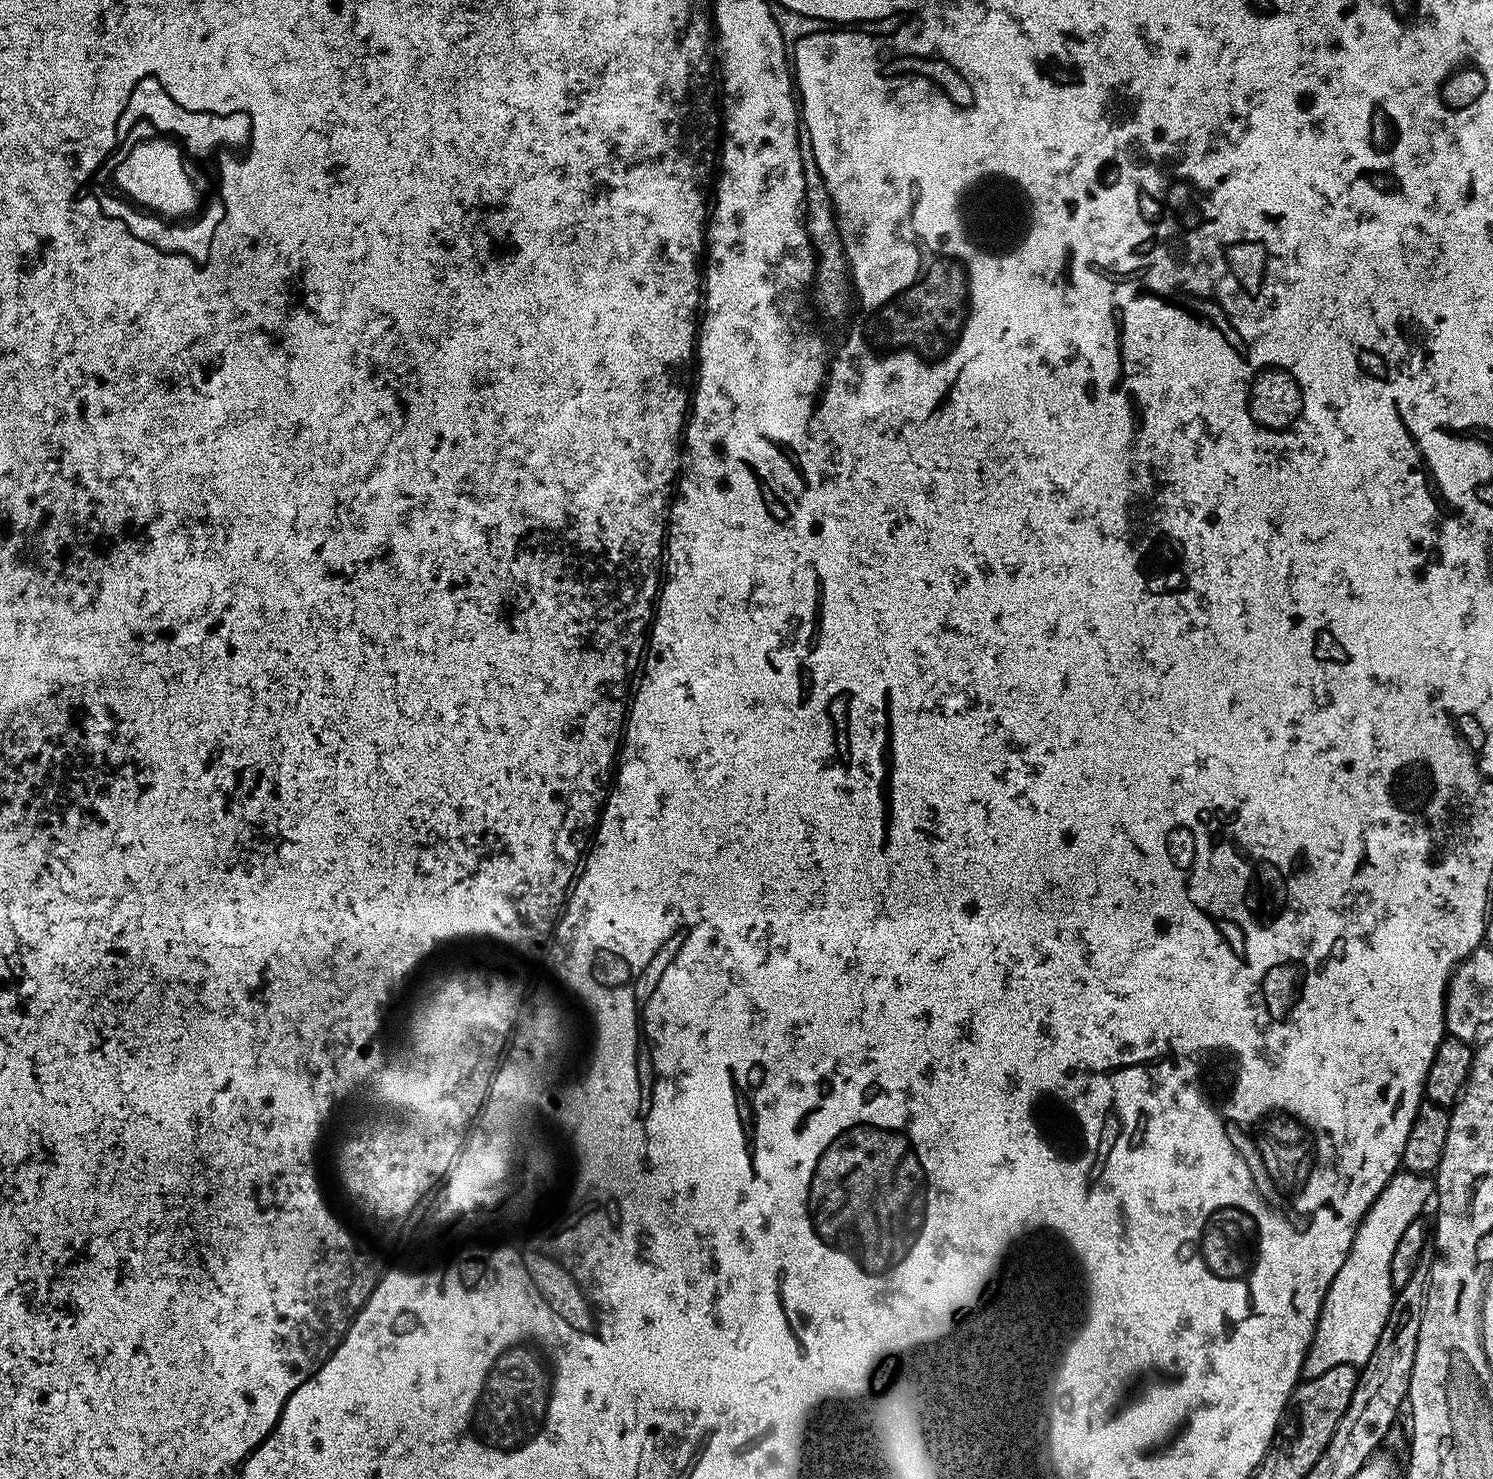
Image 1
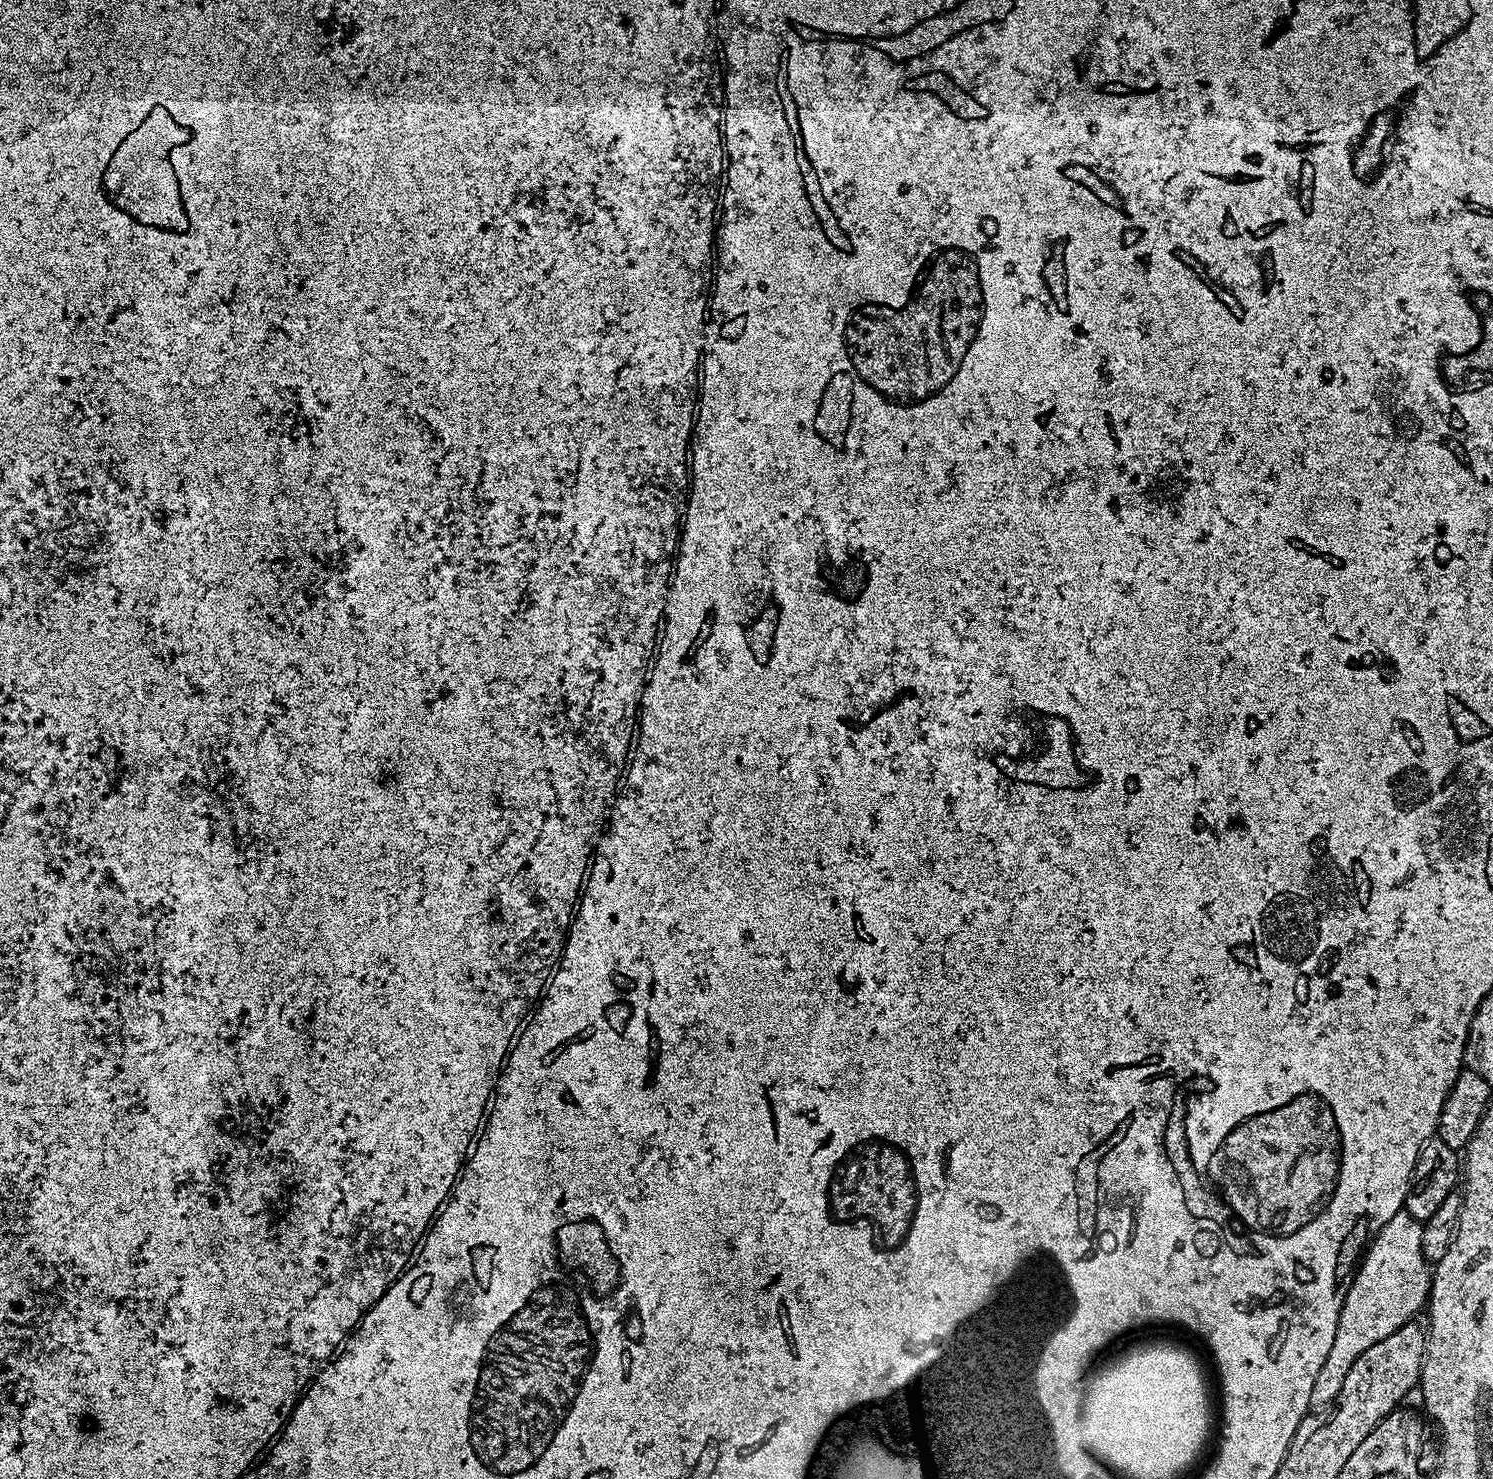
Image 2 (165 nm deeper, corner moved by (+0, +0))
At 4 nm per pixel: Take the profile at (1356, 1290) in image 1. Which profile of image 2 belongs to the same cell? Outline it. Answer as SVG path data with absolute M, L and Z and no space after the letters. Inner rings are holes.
M1402 1210L1371 1237L1347 1285L1338 1328L1334 1334L1334 1346L1330 1346L1330 1354L1326 1354L1326 1362L1322 1362L1318 1378L1314 1378L1309 1409L1327 1409L1335 1405L1336 1396L1342 1390L1342 1378L1346 1378L1350 1366L1354 1366L1358 1354L1370 1350L1374 1342L1390 1338L1394 1330L1409 1323L1415 1317L1412 1315L1427 1305L1428 1294L1432 1291L1432 1273L1421 1251L1422 1232L1421 1221Z

